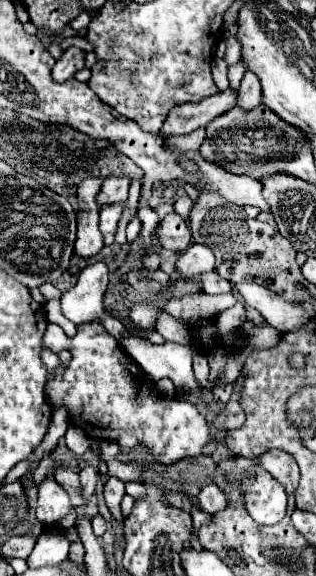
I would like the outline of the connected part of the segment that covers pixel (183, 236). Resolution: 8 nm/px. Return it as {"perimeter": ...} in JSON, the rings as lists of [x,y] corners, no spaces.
{"perimeter":[[[169,213],[159,221],[159,225],[153,231],[159,239],[159,245],[163,249],[171,251],[185,251],[191,243],[191,233],[187,229],[187,223],[177,213]]]}

